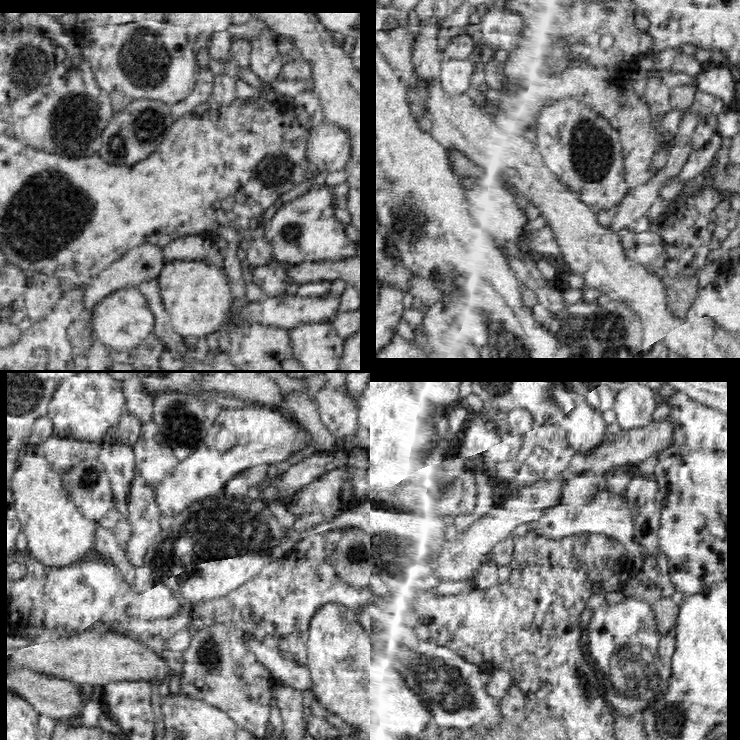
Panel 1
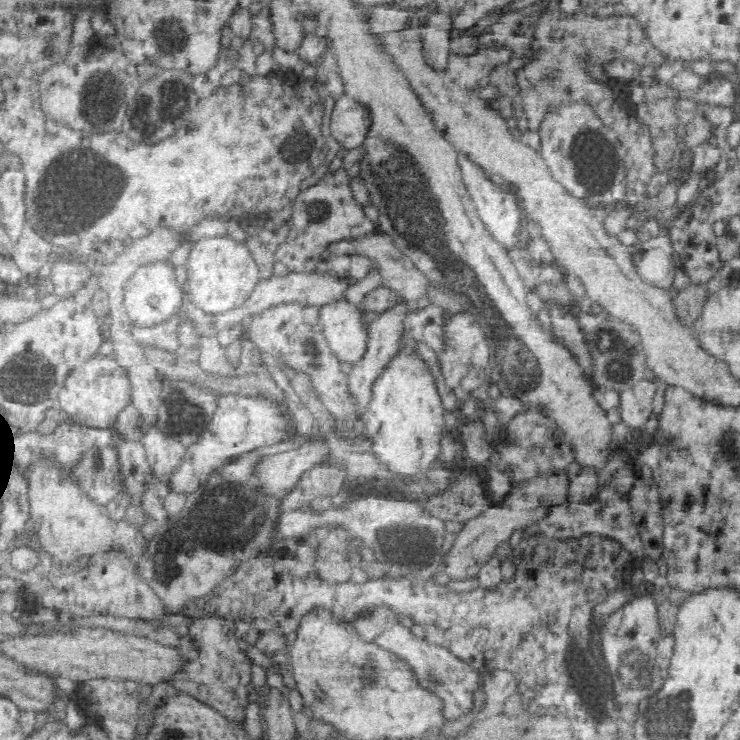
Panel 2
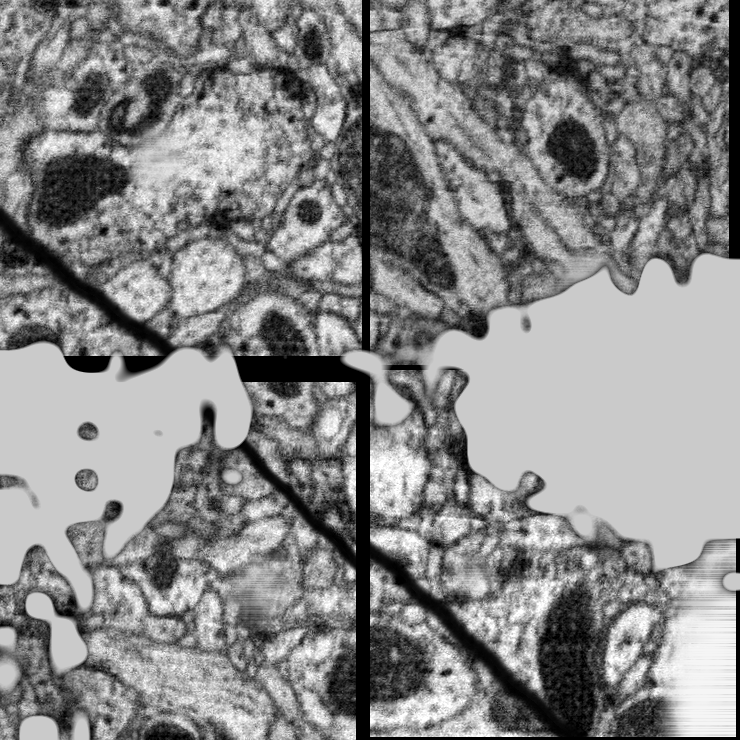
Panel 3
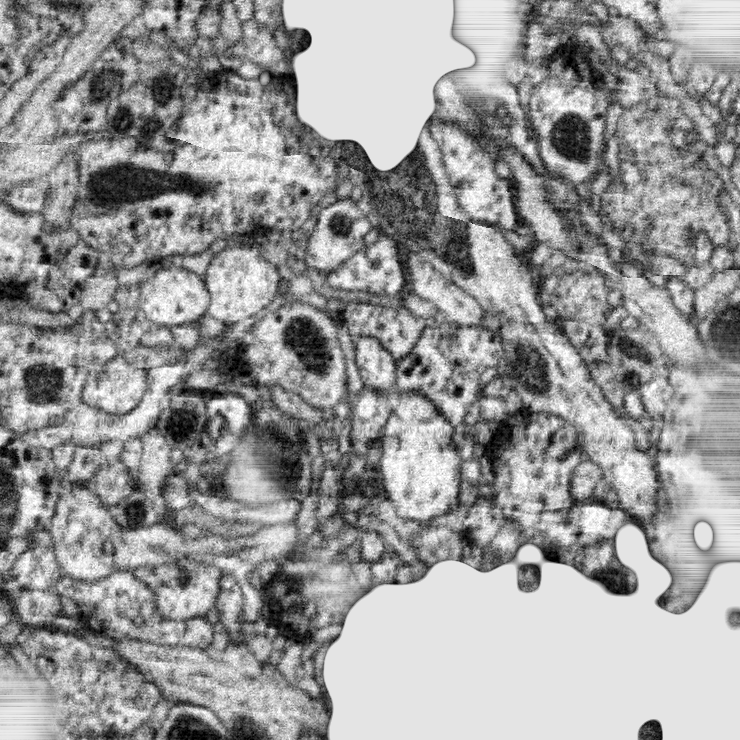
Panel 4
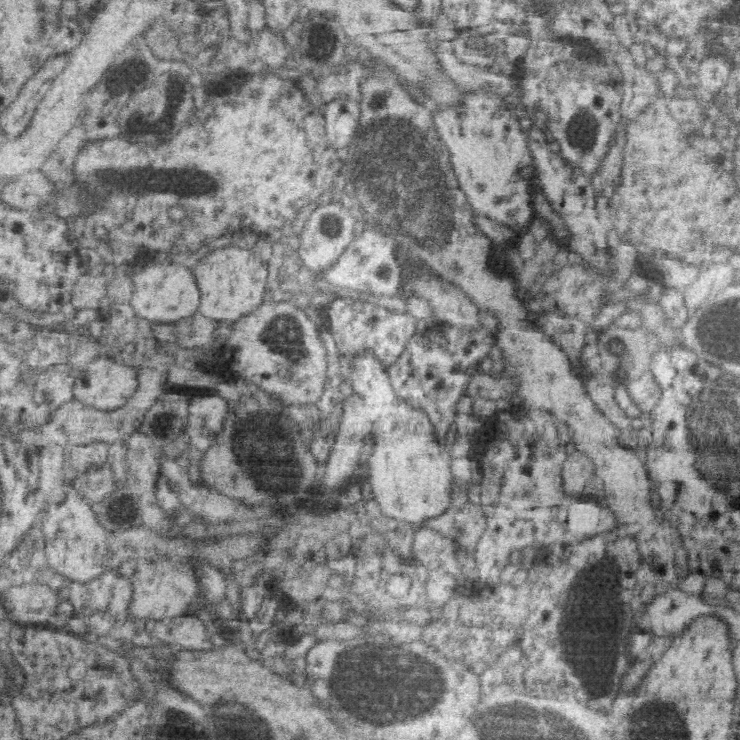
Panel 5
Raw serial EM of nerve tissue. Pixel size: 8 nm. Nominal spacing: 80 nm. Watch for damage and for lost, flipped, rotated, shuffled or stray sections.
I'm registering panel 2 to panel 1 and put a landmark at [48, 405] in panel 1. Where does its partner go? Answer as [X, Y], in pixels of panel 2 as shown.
[55, 391]

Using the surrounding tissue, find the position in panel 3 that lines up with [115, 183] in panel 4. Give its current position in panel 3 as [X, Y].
[81, 179]

